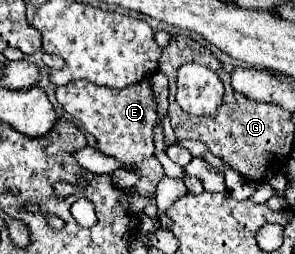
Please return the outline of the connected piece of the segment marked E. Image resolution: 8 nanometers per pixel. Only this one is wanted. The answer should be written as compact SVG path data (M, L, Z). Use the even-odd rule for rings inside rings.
M149 77L123 89L99 87L87 81L71 81L63 87L57 87L57 101L73 119L77 119L85 127L85 131L89 131L97 139L99 151L117 157L121 163L129 165L137 165L145 157L153 155L153 129L163 119L157 113L157 101Z

